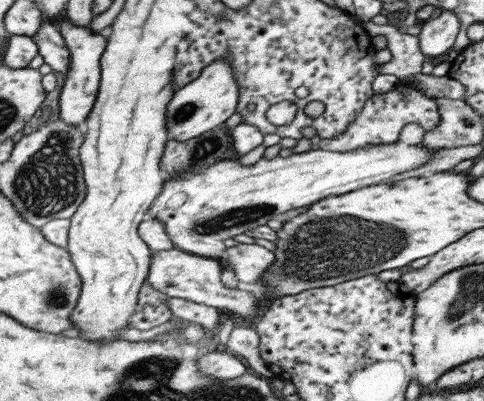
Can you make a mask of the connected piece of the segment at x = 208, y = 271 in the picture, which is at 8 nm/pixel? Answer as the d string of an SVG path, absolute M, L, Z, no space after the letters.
M173 247L166 251L158 251L151 256L146 280L152 288L166 294L169 298L187 299L194 303L227 309L229 314L237 313L246 319L252 317L258 311L260 301L256 301L256 298L248 291L224 286L219 278L221 268L220 260L189 254Z

